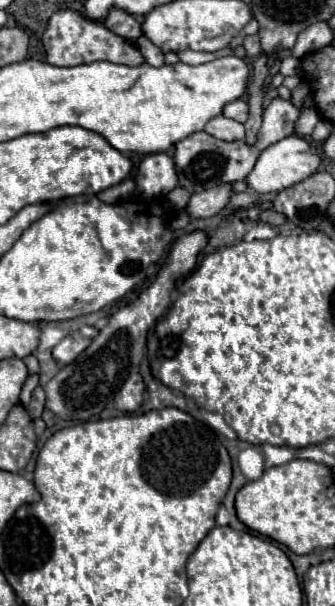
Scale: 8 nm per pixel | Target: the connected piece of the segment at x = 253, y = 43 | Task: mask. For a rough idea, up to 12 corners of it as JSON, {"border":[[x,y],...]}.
{"border":[[245,36],[243,48],[249,58],[261,52],[259,36]]}

